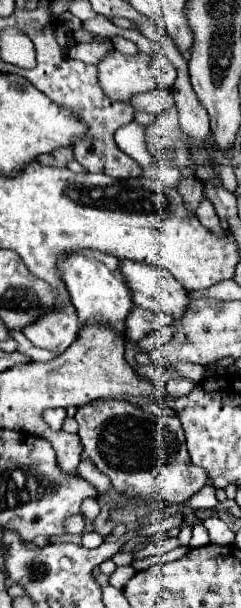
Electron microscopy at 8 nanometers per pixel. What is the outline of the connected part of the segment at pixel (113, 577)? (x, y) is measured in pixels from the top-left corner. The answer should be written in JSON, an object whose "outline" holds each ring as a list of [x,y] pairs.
{"outline":[[[118,566],[112,574],[110,574],[110,586],[114,588],[124,588],[126,586],[126,580],[130,580],[130,574],[136,572],[132,566]]]}

